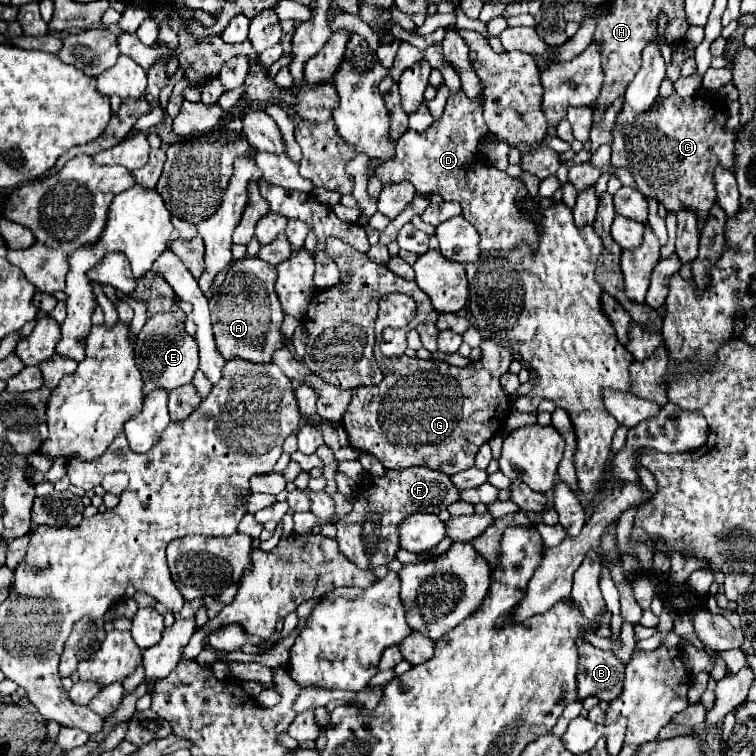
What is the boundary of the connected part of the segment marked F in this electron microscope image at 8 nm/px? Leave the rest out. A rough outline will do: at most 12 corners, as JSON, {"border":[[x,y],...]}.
{"border":[[422,466],[366,476],[338,520],[358,568],[396,558],[398,522],[440,514],[460,490]]}

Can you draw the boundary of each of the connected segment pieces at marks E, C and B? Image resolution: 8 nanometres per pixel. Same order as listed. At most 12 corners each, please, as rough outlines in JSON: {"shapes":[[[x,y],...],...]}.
{"shapes":[[[170,314],[142,328],[134,356],[144,396],[190,384],[198,346]],[[678,94],[614,128],[612,164],[698,230],[734,172],[726,102]],[[578,640],[578,700],[610,702],[622,692],[624,664]]]}

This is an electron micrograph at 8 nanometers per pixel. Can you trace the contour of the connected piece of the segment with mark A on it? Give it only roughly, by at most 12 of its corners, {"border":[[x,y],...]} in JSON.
{"border":[[274,266],[230,268],[210,298],[226,360],[272,362],[284,346]]}

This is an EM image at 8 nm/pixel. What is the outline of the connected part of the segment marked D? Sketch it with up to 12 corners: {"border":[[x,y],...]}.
{"border":[[460,90],[428,132],[408,130],[382,184],[456,200],[480,248],[538,250],[520,178],[470,144],[488,134]]}

